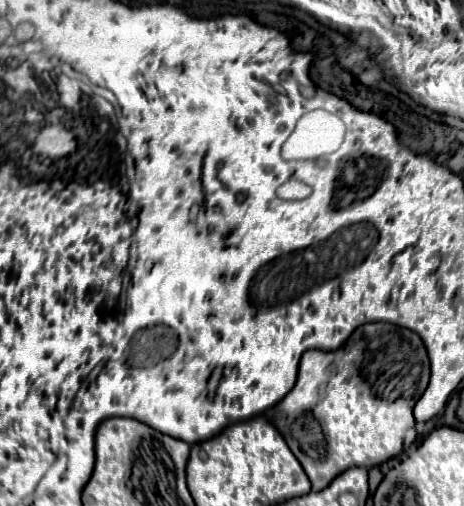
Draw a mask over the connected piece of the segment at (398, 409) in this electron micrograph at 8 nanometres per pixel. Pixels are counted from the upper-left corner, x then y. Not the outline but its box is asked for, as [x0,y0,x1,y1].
[265,322,429,490]

